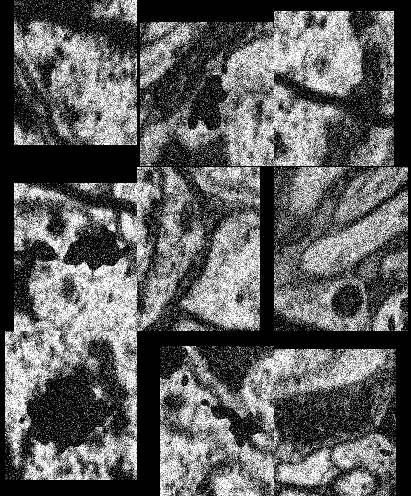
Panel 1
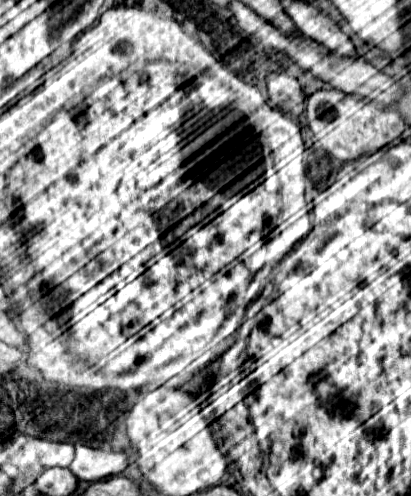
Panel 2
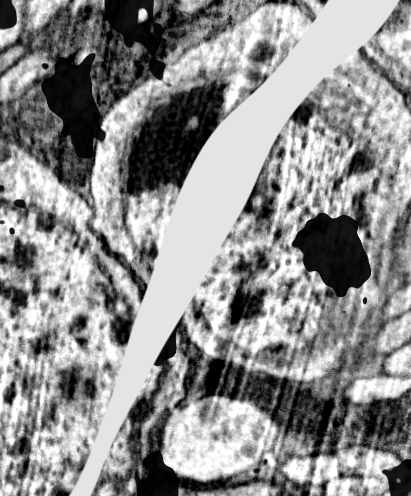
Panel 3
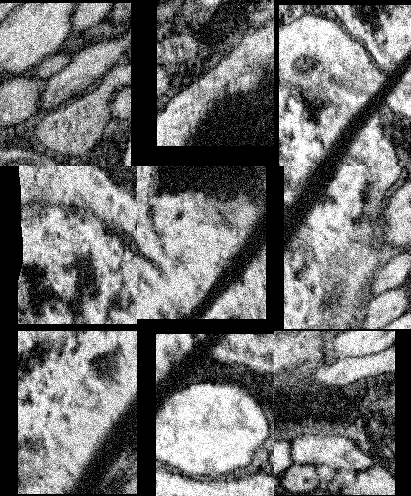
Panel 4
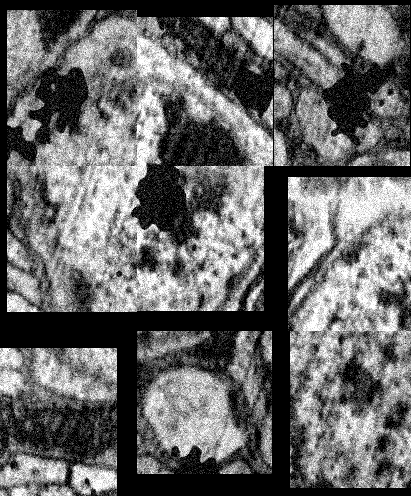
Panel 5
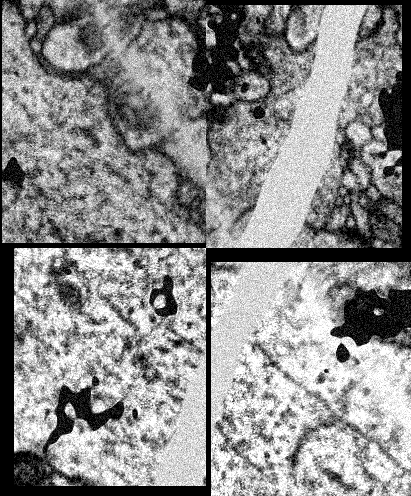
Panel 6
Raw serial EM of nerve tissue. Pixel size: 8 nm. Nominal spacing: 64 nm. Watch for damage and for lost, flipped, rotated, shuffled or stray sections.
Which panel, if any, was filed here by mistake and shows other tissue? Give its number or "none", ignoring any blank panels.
6

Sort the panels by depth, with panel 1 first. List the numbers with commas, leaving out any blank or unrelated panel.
1, 2, 5, 4, 3

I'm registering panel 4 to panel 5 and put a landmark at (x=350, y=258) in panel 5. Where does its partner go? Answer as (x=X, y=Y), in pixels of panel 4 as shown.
(x=124, y=242)

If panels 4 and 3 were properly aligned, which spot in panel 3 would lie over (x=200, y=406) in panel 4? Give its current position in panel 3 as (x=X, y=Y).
(x=218, y=418)

